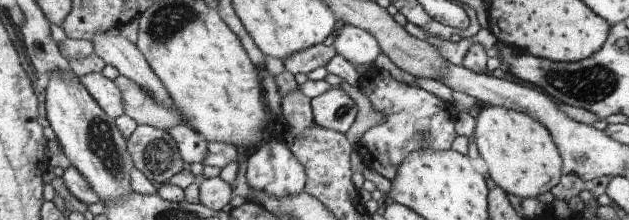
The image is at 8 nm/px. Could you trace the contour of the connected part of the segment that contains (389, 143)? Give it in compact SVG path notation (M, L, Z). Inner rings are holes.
M376 67L358 77L361 93L367 96L375 111L383 113L381 122L366 128L357 148L367 149L371 155L369 167L387 177L391 182L397 168L410 153L417 150L448 150L458 135L455 133L457 111L452 104L444 102L434 94L399 82L389 72Z

